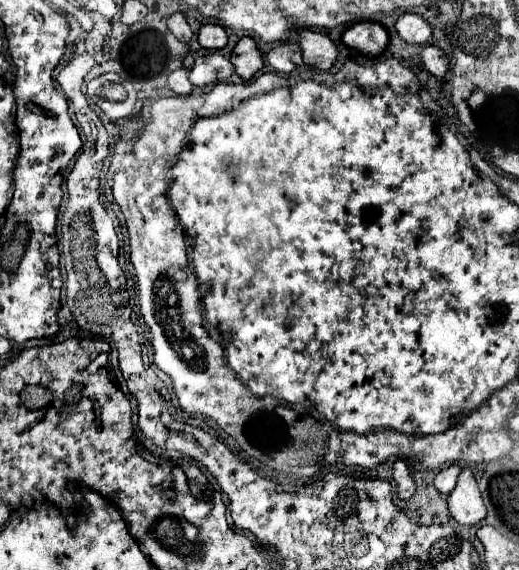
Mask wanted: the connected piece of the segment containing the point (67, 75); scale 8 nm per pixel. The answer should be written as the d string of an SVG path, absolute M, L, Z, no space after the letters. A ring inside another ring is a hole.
M81 54L77 58L73 58L57 76L57 82L63 90L63 94L69 98L69 102L73 102L75 106L75 112L83 112L83 114L91 114L91 108L87 104L87 98L85 94L81 92L81 84L83 84L83 78L85 74L95 66L95 60L93 56L89 54Z

